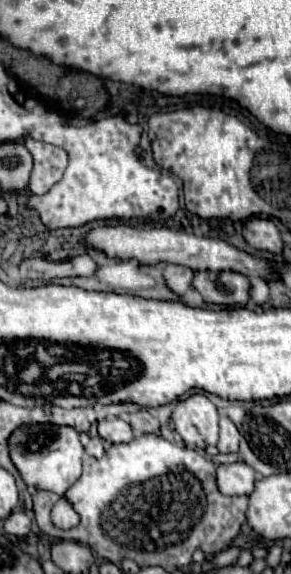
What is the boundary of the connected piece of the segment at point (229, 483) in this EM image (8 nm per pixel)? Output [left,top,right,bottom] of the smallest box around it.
[216,462,256,496]

